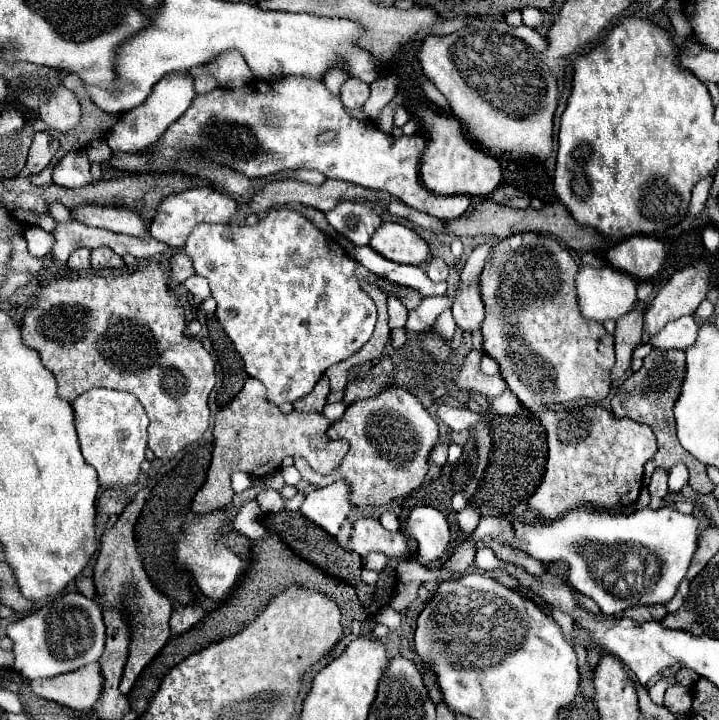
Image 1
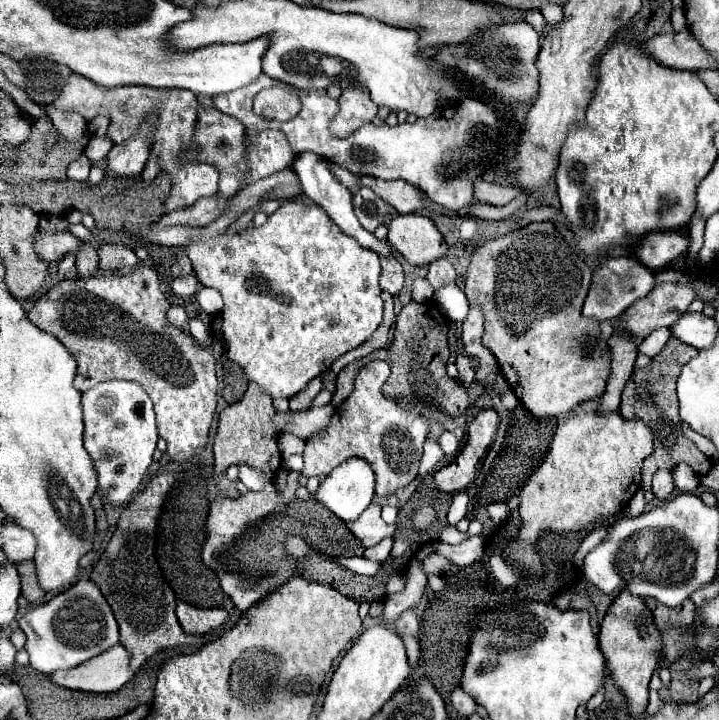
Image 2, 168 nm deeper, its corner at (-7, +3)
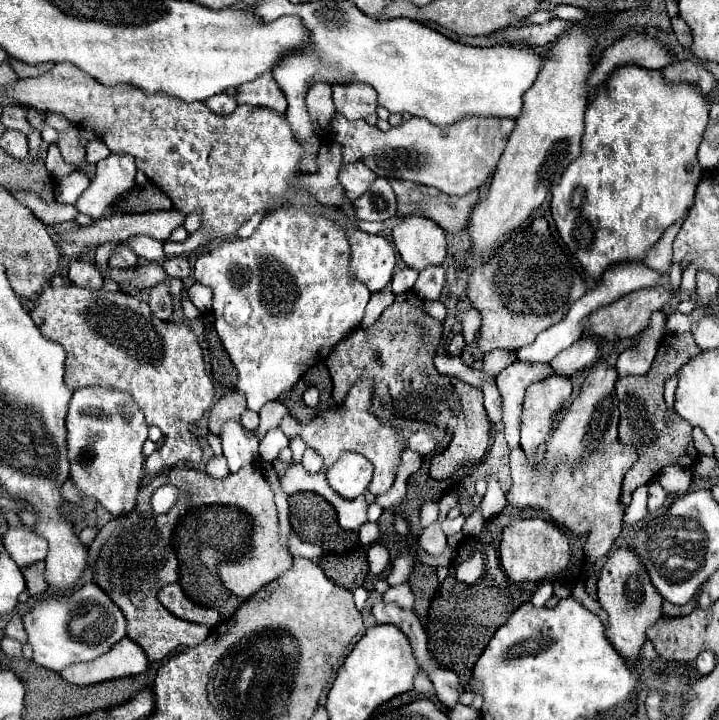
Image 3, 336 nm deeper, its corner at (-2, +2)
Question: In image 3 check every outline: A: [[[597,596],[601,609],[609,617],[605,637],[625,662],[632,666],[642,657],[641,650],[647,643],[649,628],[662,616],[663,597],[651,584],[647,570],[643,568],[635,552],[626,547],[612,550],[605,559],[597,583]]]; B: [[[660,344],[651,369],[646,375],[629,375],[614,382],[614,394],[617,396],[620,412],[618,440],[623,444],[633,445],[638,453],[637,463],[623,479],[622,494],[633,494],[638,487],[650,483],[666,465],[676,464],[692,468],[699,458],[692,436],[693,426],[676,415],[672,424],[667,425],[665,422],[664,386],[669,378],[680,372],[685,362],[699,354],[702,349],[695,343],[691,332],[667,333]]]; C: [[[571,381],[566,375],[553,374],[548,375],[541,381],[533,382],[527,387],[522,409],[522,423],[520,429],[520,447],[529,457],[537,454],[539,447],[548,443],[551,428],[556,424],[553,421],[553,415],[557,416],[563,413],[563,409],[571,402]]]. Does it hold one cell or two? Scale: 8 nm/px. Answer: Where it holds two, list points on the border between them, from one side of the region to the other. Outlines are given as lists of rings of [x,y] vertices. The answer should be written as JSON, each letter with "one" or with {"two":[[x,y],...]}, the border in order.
{"A":"one","B":"one","C":"one"}

